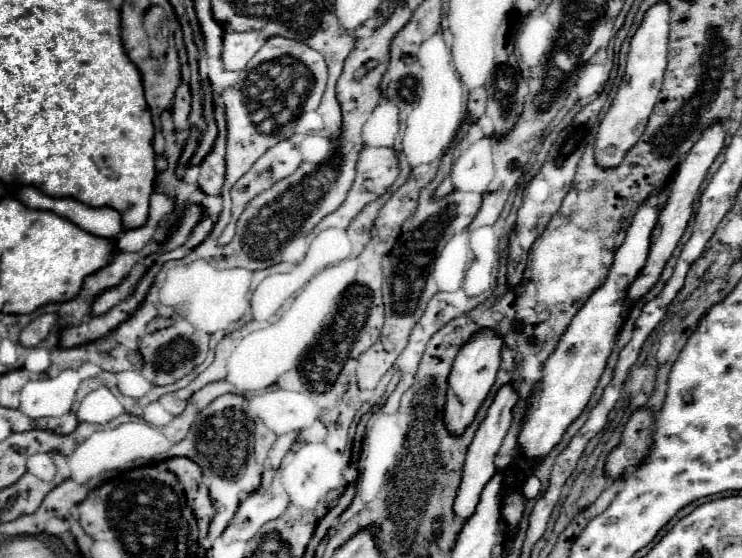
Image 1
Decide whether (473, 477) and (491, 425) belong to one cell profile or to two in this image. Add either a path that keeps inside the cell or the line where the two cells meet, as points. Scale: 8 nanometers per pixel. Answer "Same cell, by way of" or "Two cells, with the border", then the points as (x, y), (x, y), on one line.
Same cell, by way of (483, 451)

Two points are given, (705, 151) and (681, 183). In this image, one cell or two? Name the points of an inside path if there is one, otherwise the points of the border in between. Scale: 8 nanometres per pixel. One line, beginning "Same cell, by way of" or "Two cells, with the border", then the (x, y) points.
Same cell, by way of (696, 167)

